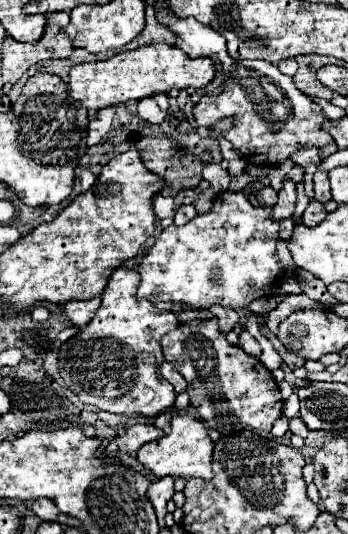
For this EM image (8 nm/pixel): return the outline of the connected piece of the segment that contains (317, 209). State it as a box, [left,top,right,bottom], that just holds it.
[302,200,326,226]

